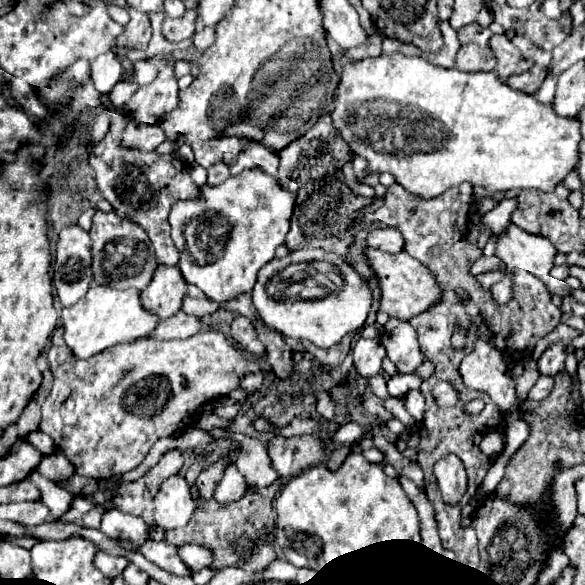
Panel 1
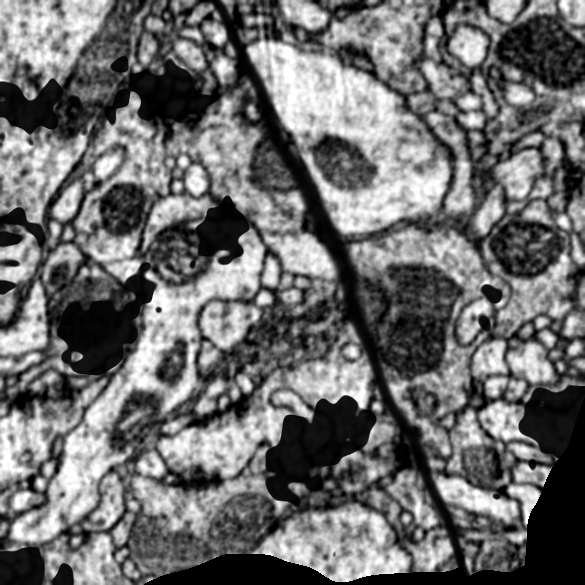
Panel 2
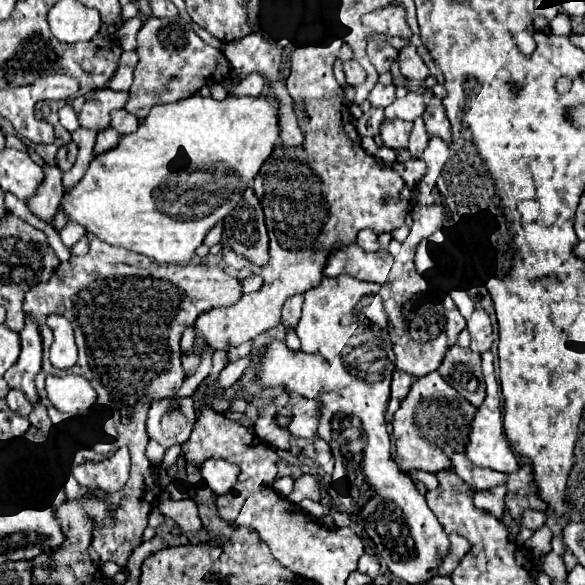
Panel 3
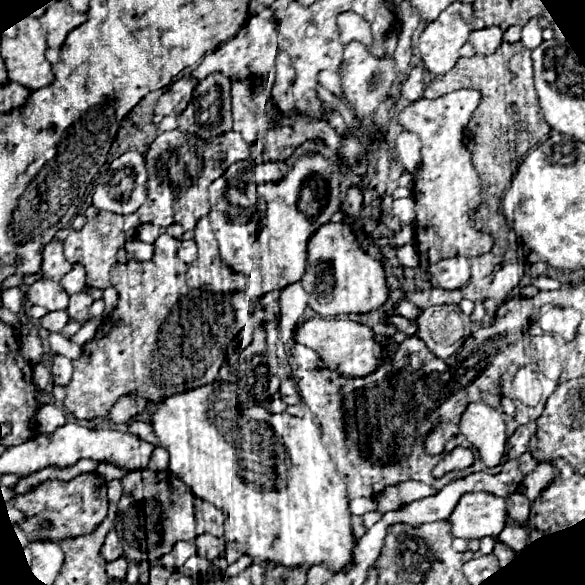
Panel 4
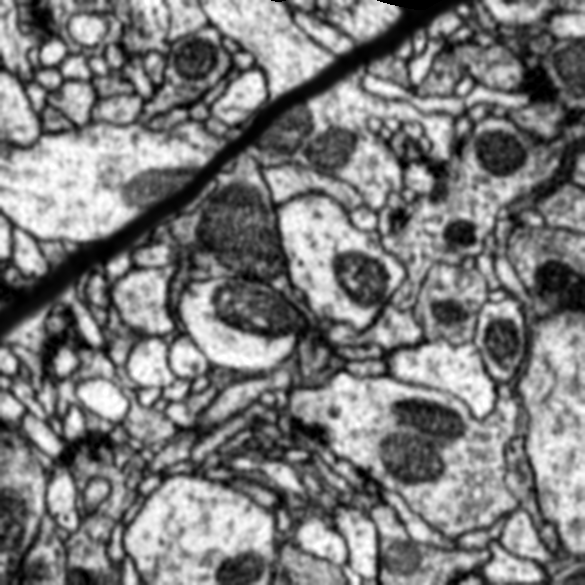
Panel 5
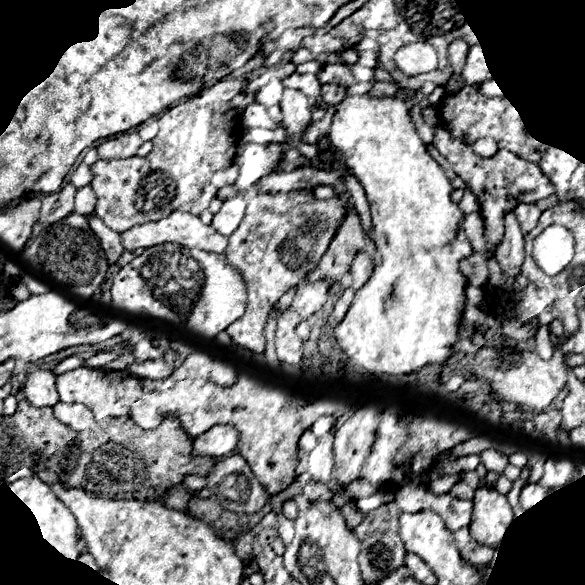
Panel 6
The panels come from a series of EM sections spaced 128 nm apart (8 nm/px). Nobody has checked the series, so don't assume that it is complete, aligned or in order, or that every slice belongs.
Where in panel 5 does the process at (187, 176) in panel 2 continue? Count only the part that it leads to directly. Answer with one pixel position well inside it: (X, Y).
(365, 219)

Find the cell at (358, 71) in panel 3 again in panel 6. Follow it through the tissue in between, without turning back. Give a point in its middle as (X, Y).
(340, 74)

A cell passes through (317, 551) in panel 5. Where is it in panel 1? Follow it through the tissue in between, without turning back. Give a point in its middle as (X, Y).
(233, 488)

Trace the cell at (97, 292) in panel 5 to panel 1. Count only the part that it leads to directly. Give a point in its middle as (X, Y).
(487, 262)

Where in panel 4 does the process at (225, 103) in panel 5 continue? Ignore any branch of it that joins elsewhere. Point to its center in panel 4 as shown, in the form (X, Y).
(62, 447)

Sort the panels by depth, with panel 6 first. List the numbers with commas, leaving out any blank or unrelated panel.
6, 2, 3, 4, 1, 5

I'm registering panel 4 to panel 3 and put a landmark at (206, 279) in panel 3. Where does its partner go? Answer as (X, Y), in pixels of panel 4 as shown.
(310, 384)

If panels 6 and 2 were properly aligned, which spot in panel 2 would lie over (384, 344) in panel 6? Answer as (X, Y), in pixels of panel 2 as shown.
(359, 203)

